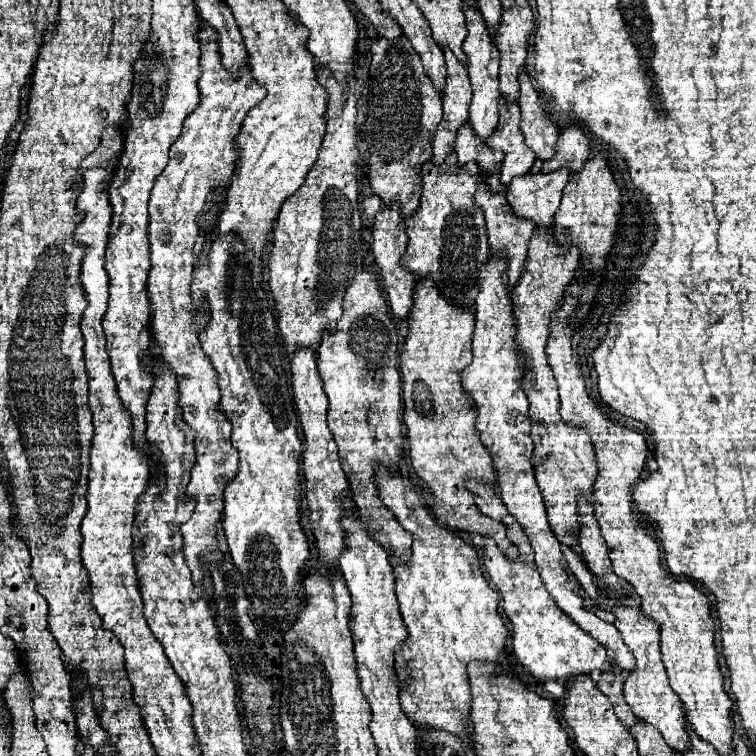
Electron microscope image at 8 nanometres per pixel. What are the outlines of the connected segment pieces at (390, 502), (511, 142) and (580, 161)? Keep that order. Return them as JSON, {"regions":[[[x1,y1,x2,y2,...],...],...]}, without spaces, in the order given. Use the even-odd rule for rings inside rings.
{"regions":[[[375,462,375,472,377,472,377,490,379,490,381,502,387,504,387,508,395,514,401,526,413,534,411,560,403,562,399,558,391,558,391,566,397,580,399,608,401,608,403,624,409,634,403,646,395,652,395,669,402,683,399,690,401,708,407,714,407,718,415,724,417,732,427,734,427,730,435,728,435,730,445,730,457,736,465,736,471,730,469,726,471,688,469,688,469,676,465,668,471,660,497,662,507,640,507,628,497,610,499,594,487,584,481,572,475,548,469,546,463,538,459,538,451,530,437,524,435,516,427,512,419,486,405,482,401,472,391,472,387,466,377,462]],[[503,96,499,102,499,124,491,138,487,138,487,146,495,150,503,150,505,160,501,164,501,182,507,186,513,178,523,176,531,170,535,162,535,154,527,148,521,128,521,112,517,104,503,104]],[[571,124,565,130,561,130,559,140,555,142,555,156,553,160,547,160,543,164,543,172,557,170,561,166,567,166,569,170,577,172,583,168,587,158,589,158,589,140,577,124]]]}

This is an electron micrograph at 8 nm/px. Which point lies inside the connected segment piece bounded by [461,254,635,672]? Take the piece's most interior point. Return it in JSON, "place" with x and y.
{"place":[491,381]}

